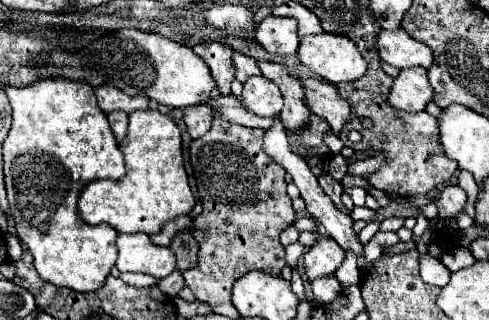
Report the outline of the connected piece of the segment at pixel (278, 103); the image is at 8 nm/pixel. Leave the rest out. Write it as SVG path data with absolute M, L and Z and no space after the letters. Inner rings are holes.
M250 76L244 82L242 106L256 116L278 116L282 110L282 94L274 82L264 76Z

